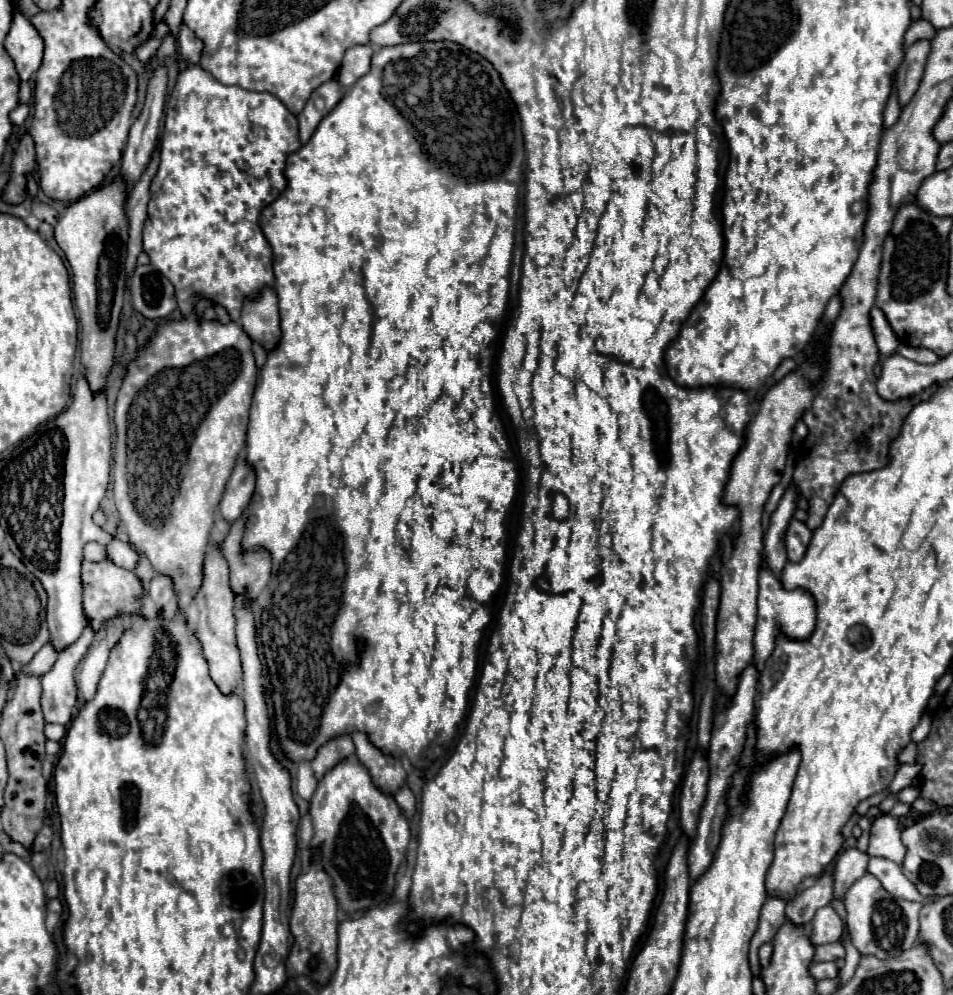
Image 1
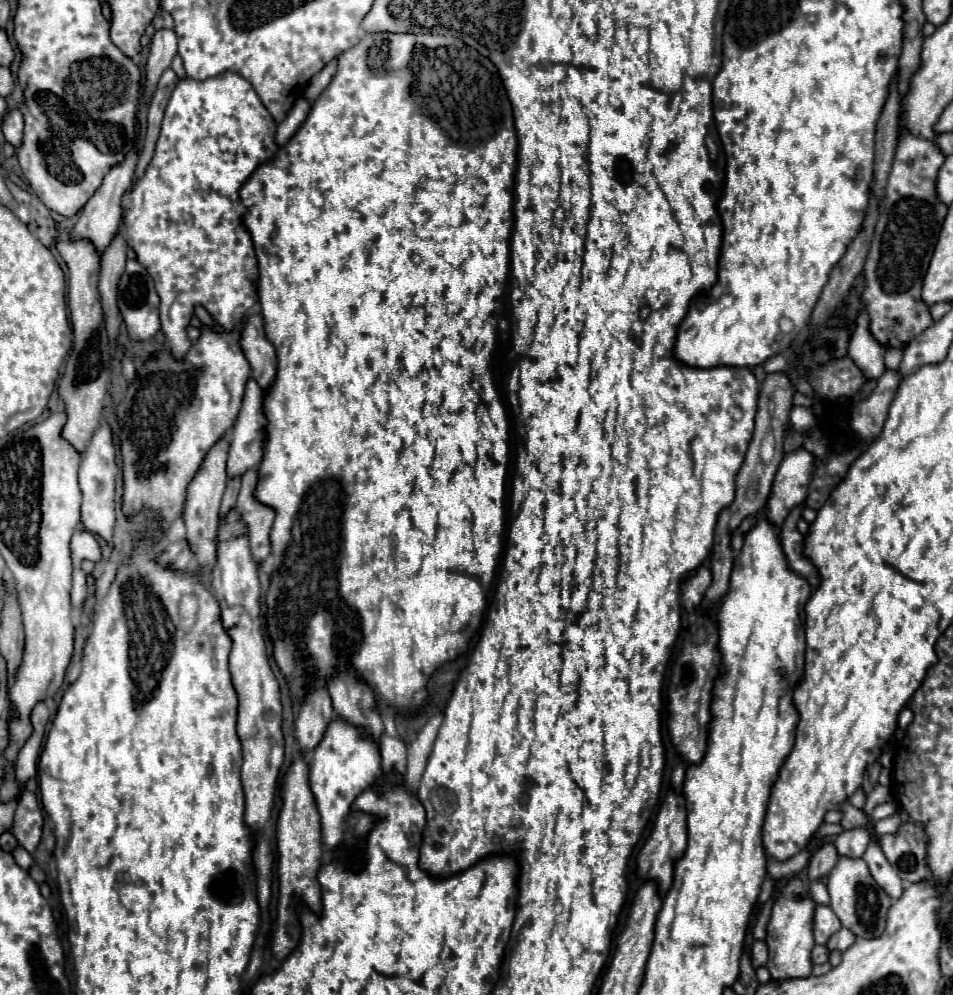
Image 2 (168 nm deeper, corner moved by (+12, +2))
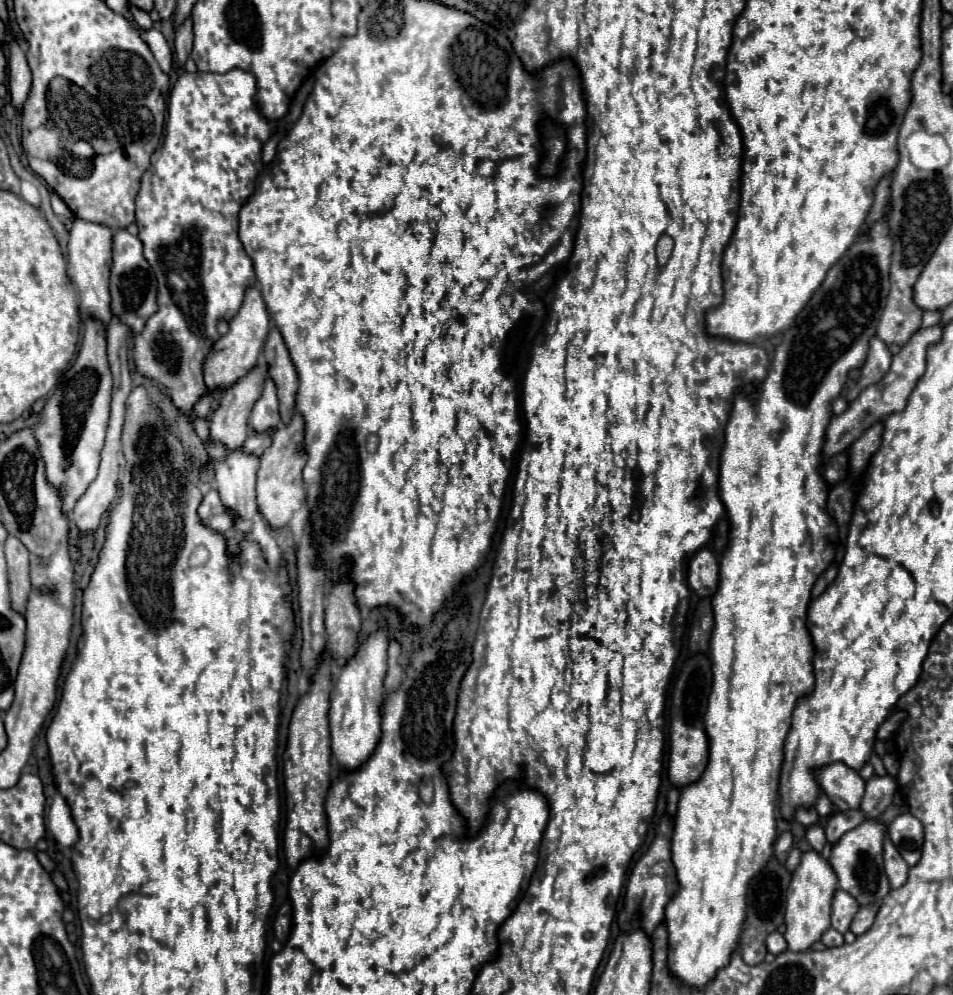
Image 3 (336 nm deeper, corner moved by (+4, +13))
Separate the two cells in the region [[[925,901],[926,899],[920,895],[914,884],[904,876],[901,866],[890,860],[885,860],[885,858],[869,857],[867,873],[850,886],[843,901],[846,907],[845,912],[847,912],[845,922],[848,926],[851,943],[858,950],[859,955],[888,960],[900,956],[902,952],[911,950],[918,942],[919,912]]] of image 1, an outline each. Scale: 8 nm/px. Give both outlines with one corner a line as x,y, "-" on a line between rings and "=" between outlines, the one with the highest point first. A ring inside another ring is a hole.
869,857
867,874
875,876
882,888
894,897
910,902
925,903
926,901
914,884
910,883
910,880
904,876
901,866
890,860
=
864,874
850,886
844,897
846,925
851,943
861,956
874,956
878,960
896,958
912,949
919,936
919,912
923,903
894,897
882,888
879,880

